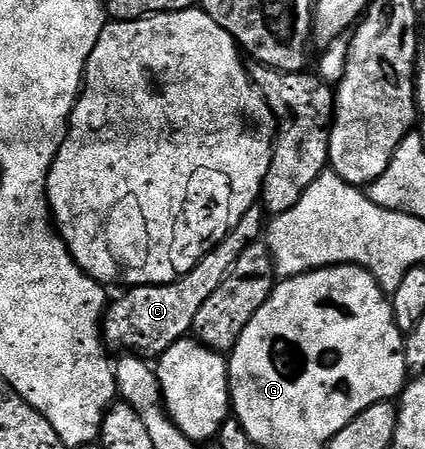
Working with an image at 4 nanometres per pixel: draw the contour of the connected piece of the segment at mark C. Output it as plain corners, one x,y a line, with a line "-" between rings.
256,204
241,216
231,228
231,233
225,236
210,250
184,278
169,284
156,286
133,286
124,289
119,299
108,305
101,323
101,333
108,347
116,346
119,352
138,352
140,355
158,356
163,354
177,340
188,337
195,329
197,312
201,312
205,300
221,288
227,273
237,264
237,256
249,248
249,244
260,241
265,230
265,211
262,205

